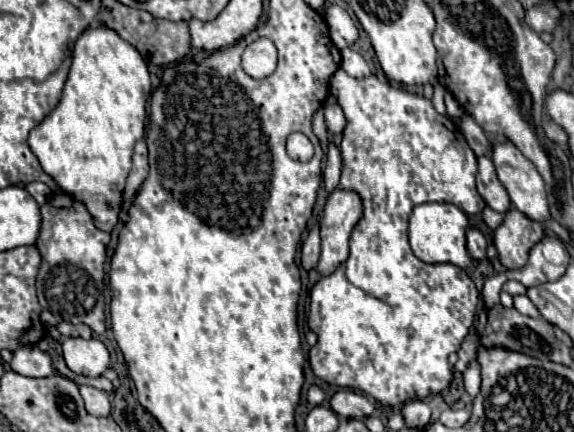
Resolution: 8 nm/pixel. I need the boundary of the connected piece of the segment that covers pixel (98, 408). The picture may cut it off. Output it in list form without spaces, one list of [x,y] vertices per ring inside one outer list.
[[[79,386],[79,392],[83,396],[85,408],[89,414],[93,416],[109,416],[111,412],[111,404],[109,404],[109,396],[103,390],[97,390],[93,386]]]

